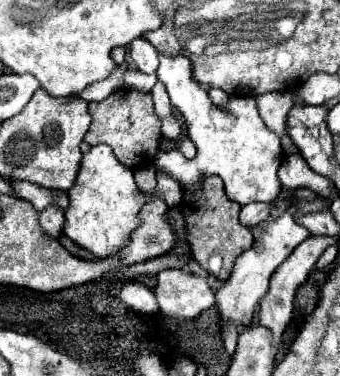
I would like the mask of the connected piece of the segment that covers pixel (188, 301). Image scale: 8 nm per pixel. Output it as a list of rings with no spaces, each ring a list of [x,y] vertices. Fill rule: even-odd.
[[[162,270],[154,292],[162,314],[174,320],[198,318],[214,306],[214,292],[206,278],[184,270]]]

